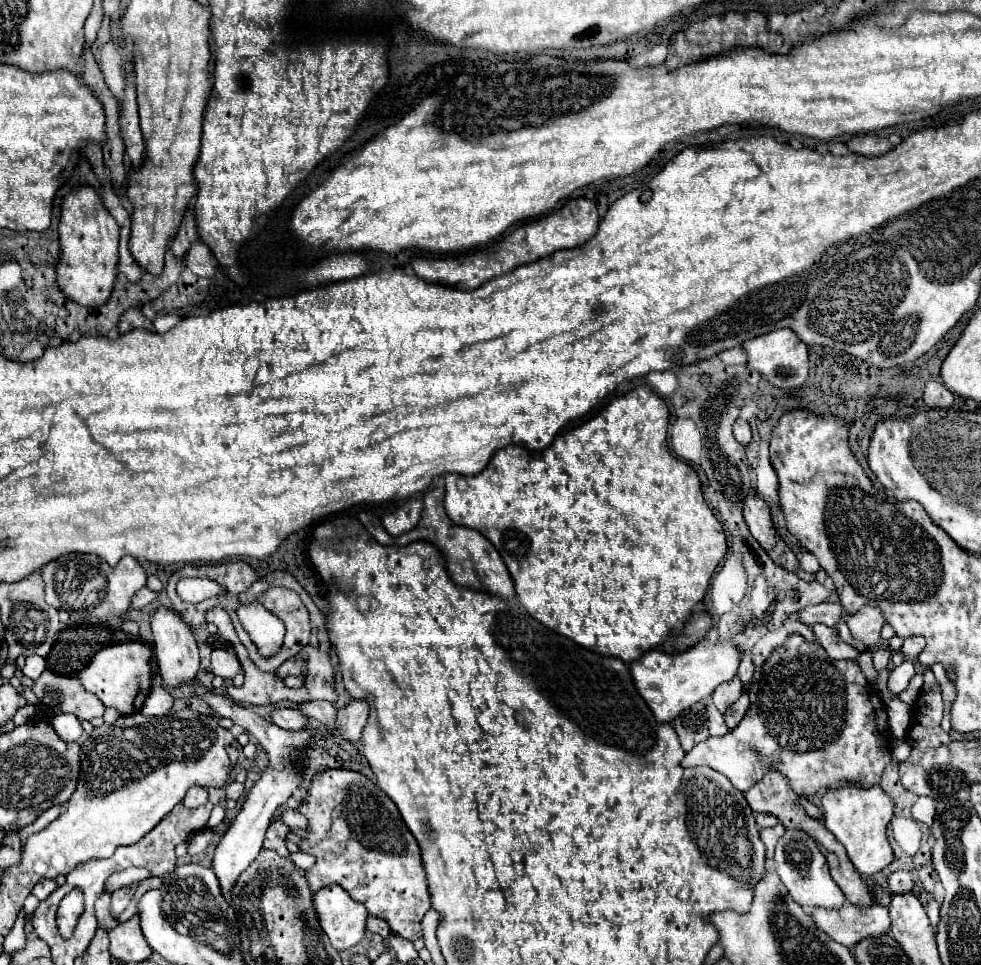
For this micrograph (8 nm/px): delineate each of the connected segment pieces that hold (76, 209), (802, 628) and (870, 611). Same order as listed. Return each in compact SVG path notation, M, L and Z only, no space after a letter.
M83 184L63 198L59 238L61 260L57 264L57 284L61 292L81 306L105 304L117 276L119 226L91 184Z
M788 619L784 622L784 626L788 628L789 633L798 633L802 635L808 642L813 642L816 640L813 631L799 621L792 622Z
M863 608L859 614L847 616L847 626L851 630L851 636L859 642L863 642L869 650L873 650L879 644L879 632L885 624L883 614L875 608Z

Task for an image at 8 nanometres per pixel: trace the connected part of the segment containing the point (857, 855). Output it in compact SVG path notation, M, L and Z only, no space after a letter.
M843 784L839 788L829 788L821 798L821 812L825 828L845 846L847 856L859 874L873 876L893 862L893 850L885 830L893 818L895 804L881 786L863 788L857 784Z

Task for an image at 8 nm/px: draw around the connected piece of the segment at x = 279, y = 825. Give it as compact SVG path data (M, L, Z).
M271 822L263 846L275 850L275 852L281 854L281 856L287 856L289 852L287 852L287 846L285 846L285 836L291 834L291 832L293 832L293 830L291 830L287 824L283 824L283 822Z

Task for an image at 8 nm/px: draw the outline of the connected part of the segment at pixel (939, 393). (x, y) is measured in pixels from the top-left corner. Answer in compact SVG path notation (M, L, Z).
M927 382L923 392L923 402L929 408L949 408L953 404L953 394L943 384Z

